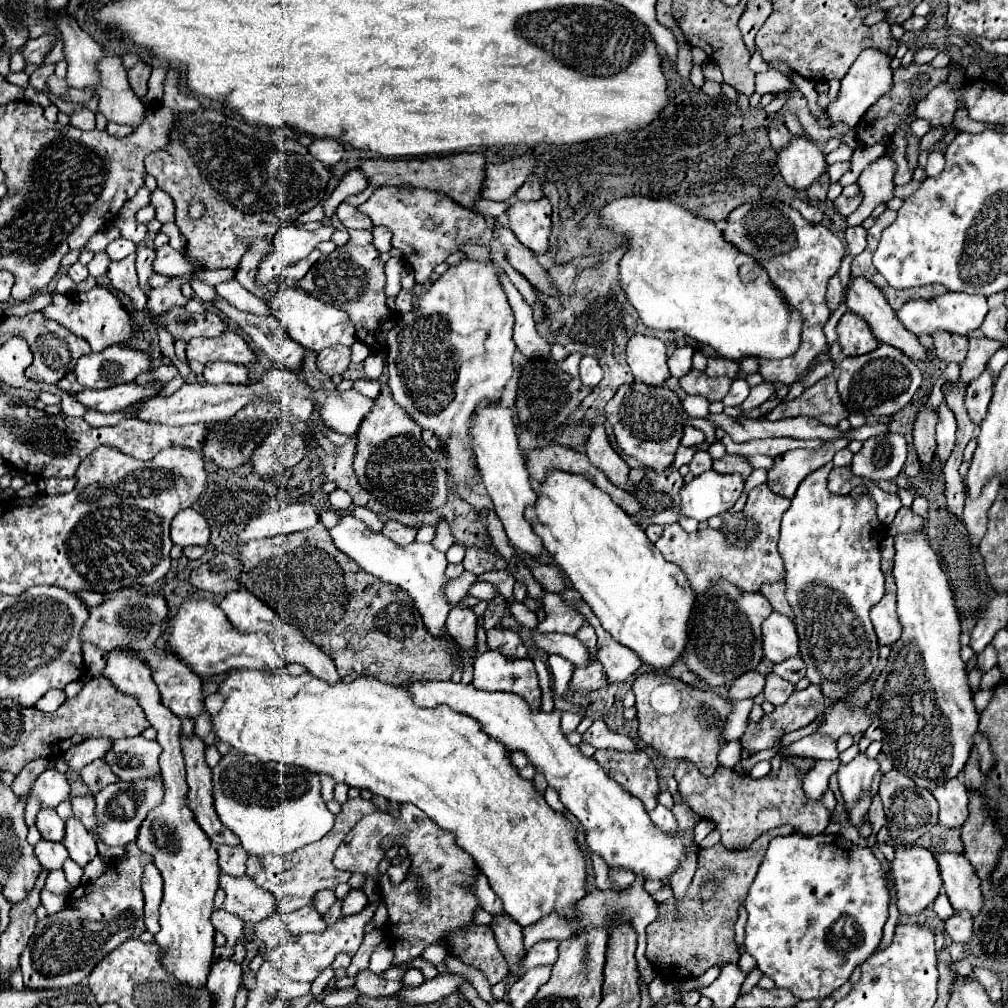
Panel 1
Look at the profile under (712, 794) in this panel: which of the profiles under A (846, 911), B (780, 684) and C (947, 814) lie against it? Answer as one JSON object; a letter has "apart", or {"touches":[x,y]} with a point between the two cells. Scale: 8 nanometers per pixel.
{"A":{"touches":[808,835]},"B":"apart","C":"apart"}

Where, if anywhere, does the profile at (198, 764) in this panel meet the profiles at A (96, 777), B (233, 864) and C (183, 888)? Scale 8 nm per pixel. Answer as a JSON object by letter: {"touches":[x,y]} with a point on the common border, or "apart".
{"A":"apart","B":{"touches":[227,844]},"C":{"touches":[186,796]}}

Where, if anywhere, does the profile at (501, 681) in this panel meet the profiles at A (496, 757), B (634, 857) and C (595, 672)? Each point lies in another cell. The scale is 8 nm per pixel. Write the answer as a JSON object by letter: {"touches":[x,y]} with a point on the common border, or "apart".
{"A":"apart","B":{"touches":[506,691]},"C":"apart"}

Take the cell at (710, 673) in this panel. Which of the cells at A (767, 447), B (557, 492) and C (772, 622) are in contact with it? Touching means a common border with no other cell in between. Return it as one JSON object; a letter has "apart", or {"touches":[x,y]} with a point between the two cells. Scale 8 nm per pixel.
{"A":"apart","B":{"touches":[688,626]},"C":{"touches":[761,633]}}

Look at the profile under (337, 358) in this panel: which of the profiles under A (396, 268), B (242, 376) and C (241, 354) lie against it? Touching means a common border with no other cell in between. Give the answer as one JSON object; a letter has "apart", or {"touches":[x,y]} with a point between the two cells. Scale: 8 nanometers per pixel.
{"A":"apart","B":"apart","C":"apart"}

